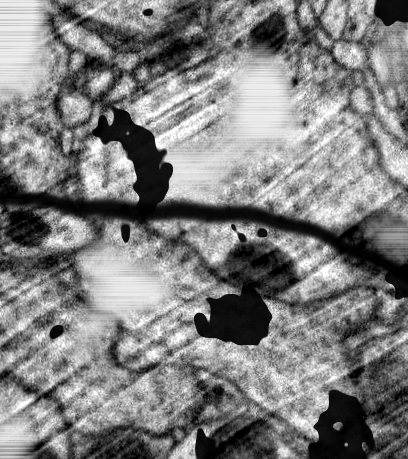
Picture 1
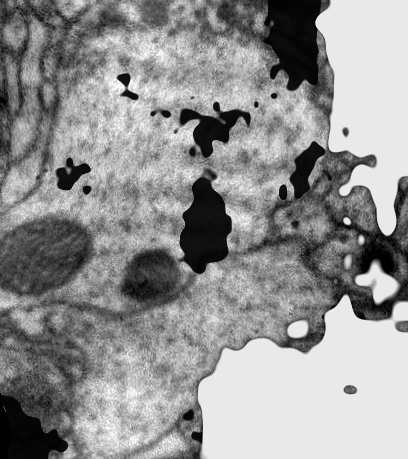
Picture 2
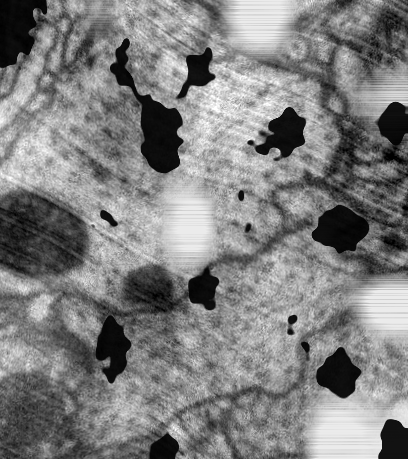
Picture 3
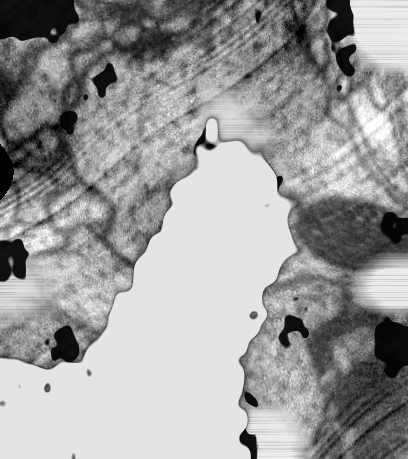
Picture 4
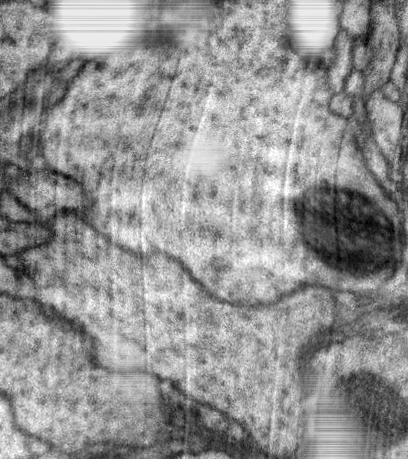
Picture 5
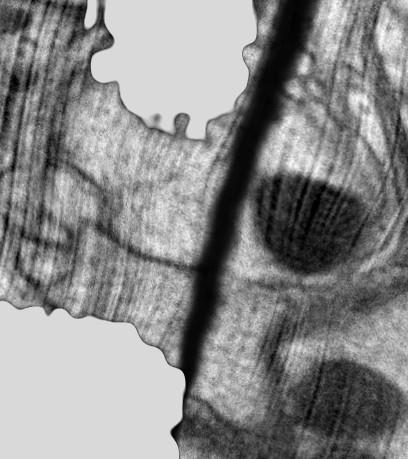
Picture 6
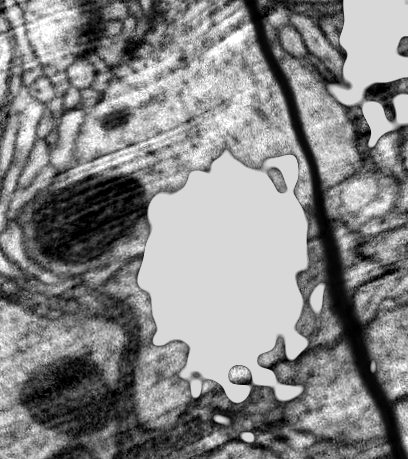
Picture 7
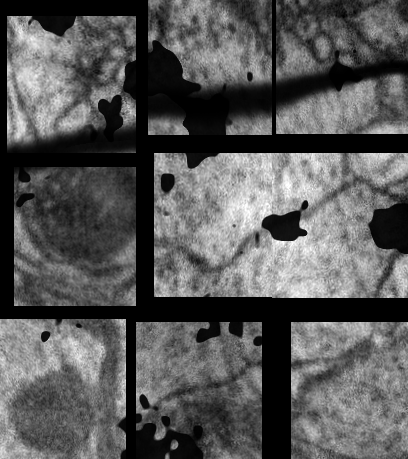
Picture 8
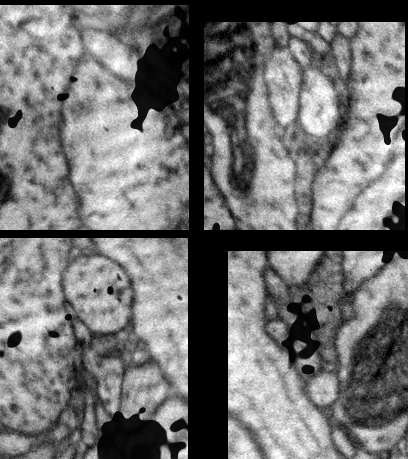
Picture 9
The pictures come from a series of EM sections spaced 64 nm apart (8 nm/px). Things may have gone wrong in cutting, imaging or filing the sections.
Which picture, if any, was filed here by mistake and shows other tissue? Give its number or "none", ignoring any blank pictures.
9

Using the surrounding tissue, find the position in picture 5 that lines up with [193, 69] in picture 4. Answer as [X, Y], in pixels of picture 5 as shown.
[193, 67]

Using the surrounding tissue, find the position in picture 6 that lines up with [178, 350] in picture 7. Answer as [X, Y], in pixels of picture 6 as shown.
[216, 357]

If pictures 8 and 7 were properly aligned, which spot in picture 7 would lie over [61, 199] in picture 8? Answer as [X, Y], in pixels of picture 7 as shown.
[72, 214]

